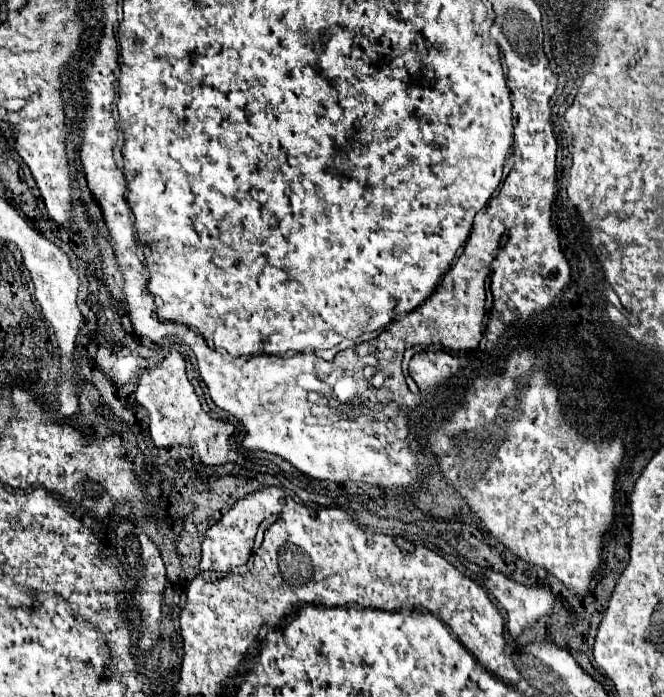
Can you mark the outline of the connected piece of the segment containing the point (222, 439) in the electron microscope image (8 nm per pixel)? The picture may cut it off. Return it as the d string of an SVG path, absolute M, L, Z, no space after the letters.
M170 350L160 366L146 370L138 378L136 400L150 414L150 436L158 448L172 448L176 444L194 448L204 464L226 464L236 462L236 452L230 444L234 426L224 420L214 420L202 410L200 398L194 386L186 378L186 360L178 350Z

